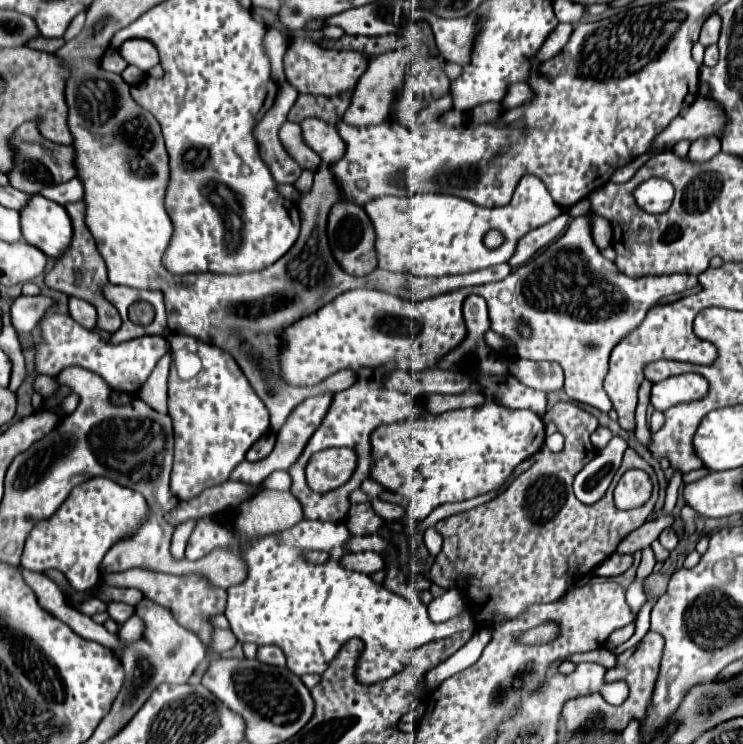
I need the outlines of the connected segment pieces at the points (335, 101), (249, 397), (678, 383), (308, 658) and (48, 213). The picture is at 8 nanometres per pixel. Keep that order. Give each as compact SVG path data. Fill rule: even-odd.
M352 92L340 94L336 98L300 94L296 104L292 106L292 110L288 112L288 120L290 122L300 122L308 116L316 116L316 118L334 126L340 120L340 116L346 112L346 108L350 104L350 98L352 98Z
M168 334L166 336L170 344L170 352L176 352L180 348L186 348L202 360L202 370L190 378L182 380L178 378L176 370L172 368L170 378L168 378L168 414L172 418L174 426L174 470L172 470L172 492L180 500L190 500L196 498L202 490L216 486L220 482L226 482L230 478L230 472L234 470L232 466L240 464L250 450L254 442L258 442L270 428L270 414L266 412L266 406L262 400L258 400L256 392L252 390L250 382L246 380L244 372L238 368L236 360L210 344L204 344L192 336L182 336L182 334Z
M682 374L672 376L668 380L662 380L652 386L652 404L656 410L664 412L666 408L688 402L688 400L699 400L708 392L708 382L699 374Z
M302 520L290 530L252 542L252 546L244 550L244 560L248 562L248 578L242 584L236 584L227 589L226 618L232 626L234 636L240 642L254 642L258 646L274 644L282 648L288 660L286 664L290 672L294 672L296 676L322 674L350 638L362 638L364 662L356 664L356 680L362 684L372 684L372 682L386 680L398 674L400 670L404 670L410 664L410 656L416 648L428 642L452 636L454 632L460 632L460 630L476 630L468 610L450 619L450 628L448 628L448 622L434 624L428 618L428 610L422 602L412 604L406 598L386 590L382 584L376 584L370 576L342 568L340 558L344 556L344 544L348 538L350 538L350 532L348 528L344 528L342 522L336 524L336 522L320 522L320 520ZM306 550L324 550L330 554L330 560L326 564L308 564L302 558L302 552Z
M40 194L30 196L26 208L20 210L20 224L22 238L50 258L58 258L70 244L72 222L68 212Z

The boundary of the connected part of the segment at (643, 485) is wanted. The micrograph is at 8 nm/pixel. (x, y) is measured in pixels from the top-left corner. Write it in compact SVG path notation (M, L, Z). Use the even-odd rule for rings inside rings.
M628 470L620 478L614 490L614 500L618 508L630 510L642 506L650 498L650 492L652 492L652 482L648 474L642 470Z

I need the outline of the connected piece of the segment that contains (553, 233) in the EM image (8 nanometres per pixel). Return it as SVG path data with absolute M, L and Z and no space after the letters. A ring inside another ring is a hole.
M560 214L560 216L554 218L552 222L540 226L540 228L530 230L524 238L518 240L516 252L514 252L514 256L510 258L510 266L516 268L516 266L528 262L542 246L546 246L546 244L550 244L552 240L556 240L556 238L562 234L562 230L566 228L566 224L569 224L570 221L571 217L568 216L568 214Z

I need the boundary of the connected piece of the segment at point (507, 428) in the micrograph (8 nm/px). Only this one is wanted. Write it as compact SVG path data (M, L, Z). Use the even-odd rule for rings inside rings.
M490 400L476 408L450 410L438 416L426 412L418 420L384 424L372 432L374 468L370 478L386 490L402 494L410 504L406 516L420 522L440 504L498 490L520 462L542 448L544 436L546 426L538 414L500 408Z

